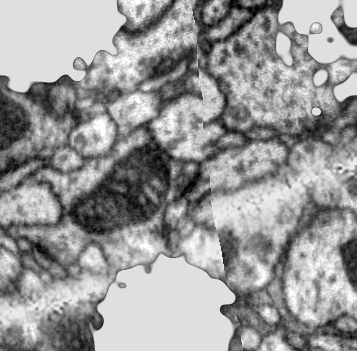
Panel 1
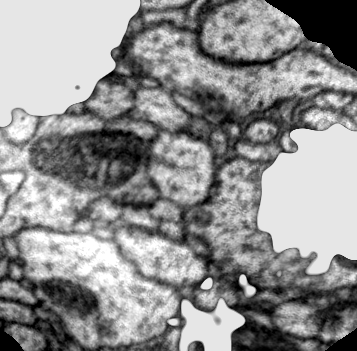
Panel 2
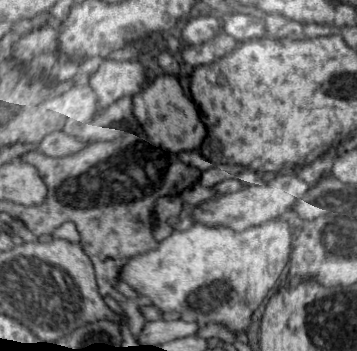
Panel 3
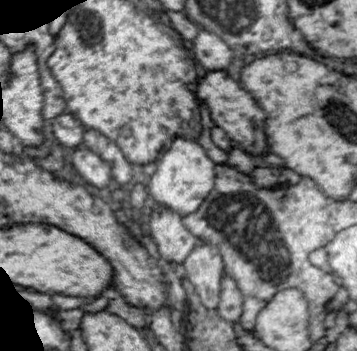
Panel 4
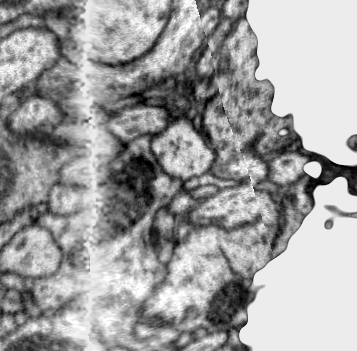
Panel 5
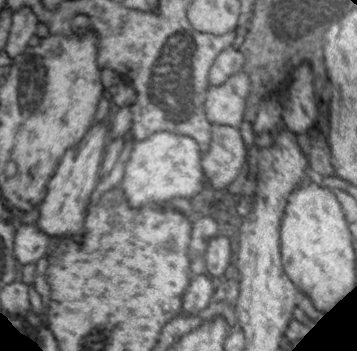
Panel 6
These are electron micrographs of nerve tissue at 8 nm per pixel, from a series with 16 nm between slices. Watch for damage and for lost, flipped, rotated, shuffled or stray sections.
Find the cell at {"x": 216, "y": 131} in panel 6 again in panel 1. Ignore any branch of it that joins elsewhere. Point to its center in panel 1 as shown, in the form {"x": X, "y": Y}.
{"x": 134, "y": 110}

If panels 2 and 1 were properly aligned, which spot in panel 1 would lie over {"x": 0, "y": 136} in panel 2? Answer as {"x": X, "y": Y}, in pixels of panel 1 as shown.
{"x": 38, "y": 231}

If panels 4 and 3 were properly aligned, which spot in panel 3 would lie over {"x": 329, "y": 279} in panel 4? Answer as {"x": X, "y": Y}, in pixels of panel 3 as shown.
{"x": 45, "y": 232}

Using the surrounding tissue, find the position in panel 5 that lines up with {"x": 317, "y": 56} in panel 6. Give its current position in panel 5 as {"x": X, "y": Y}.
{"x": 0, "y": 121}

